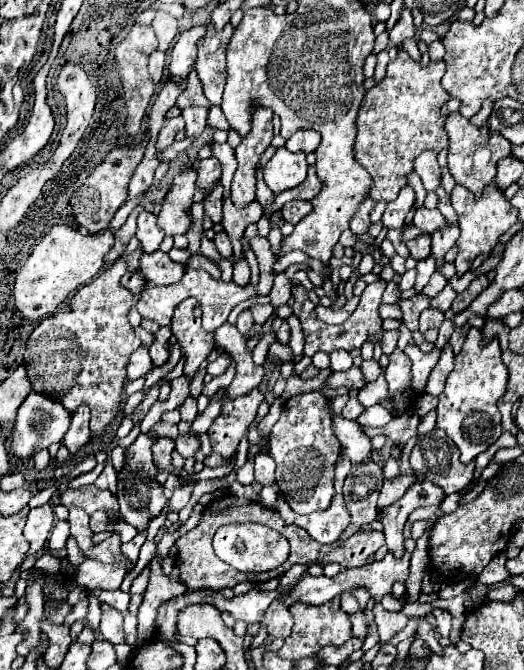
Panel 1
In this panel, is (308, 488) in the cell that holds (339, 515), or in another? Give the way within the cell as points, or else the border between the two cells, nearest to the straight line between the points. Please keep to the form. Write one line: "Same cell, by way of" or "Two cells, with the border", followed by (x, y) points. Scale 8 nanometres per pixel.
Two cells, with the border (282, 497), (289, 504), (293, 512), (300, 515), (309, 515), (313, 512), (327, 511), (327, 508), (331, 507), (333, 496), (336, 494)

